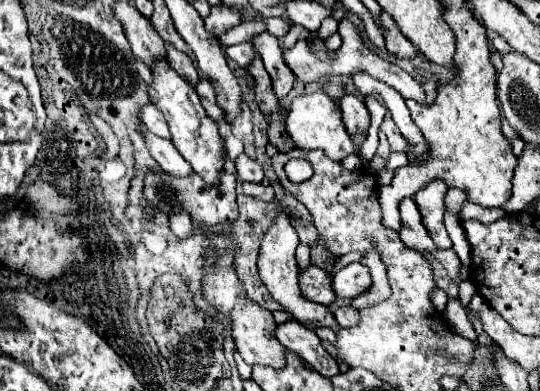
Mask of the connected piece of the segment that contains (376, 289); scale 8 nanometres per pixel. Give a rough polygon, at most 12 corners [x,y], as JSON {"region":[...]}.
{"region":[[378,252],[362,262],[370,268],[372,286],[350,300],[364,308],[390,296],[386,270]]}

